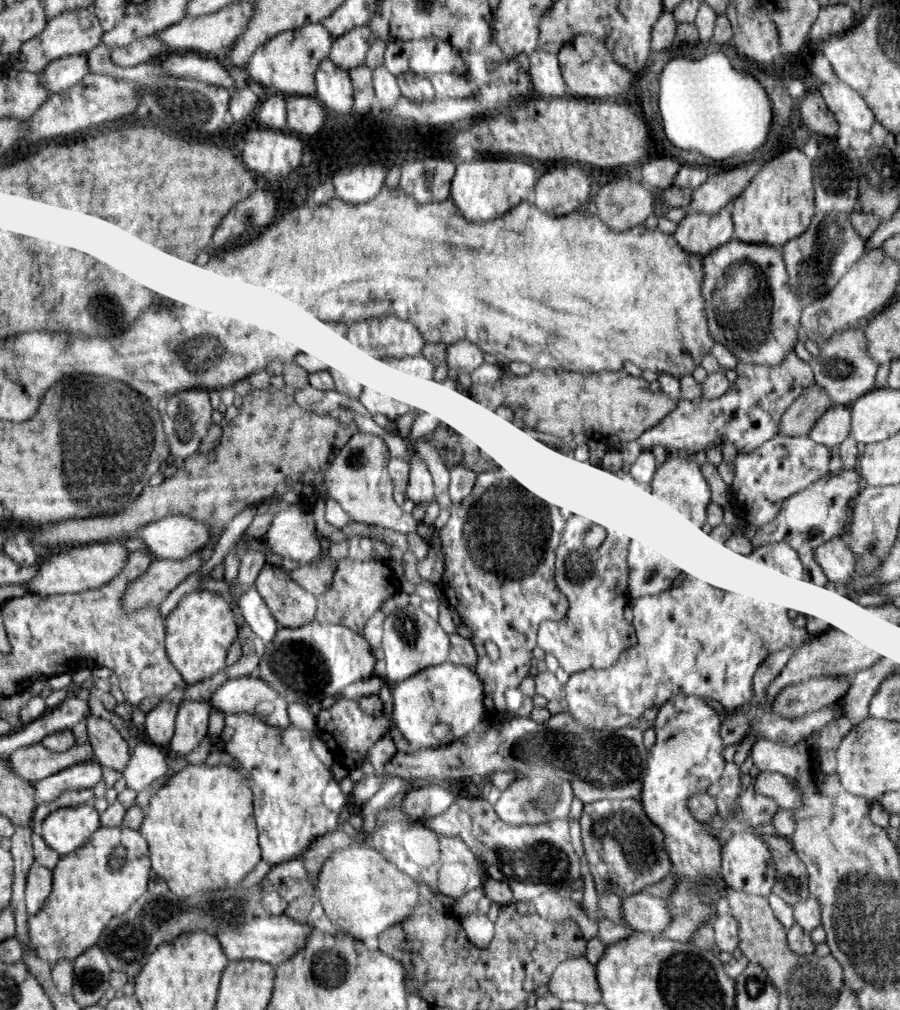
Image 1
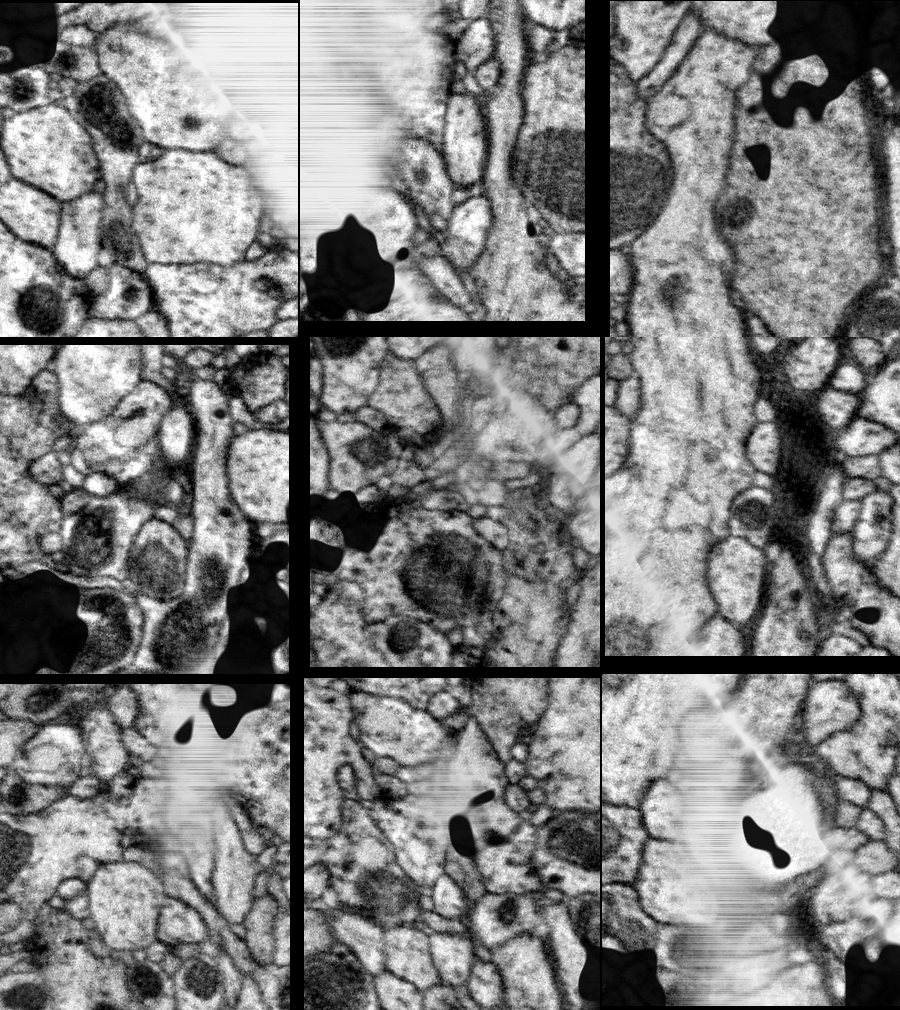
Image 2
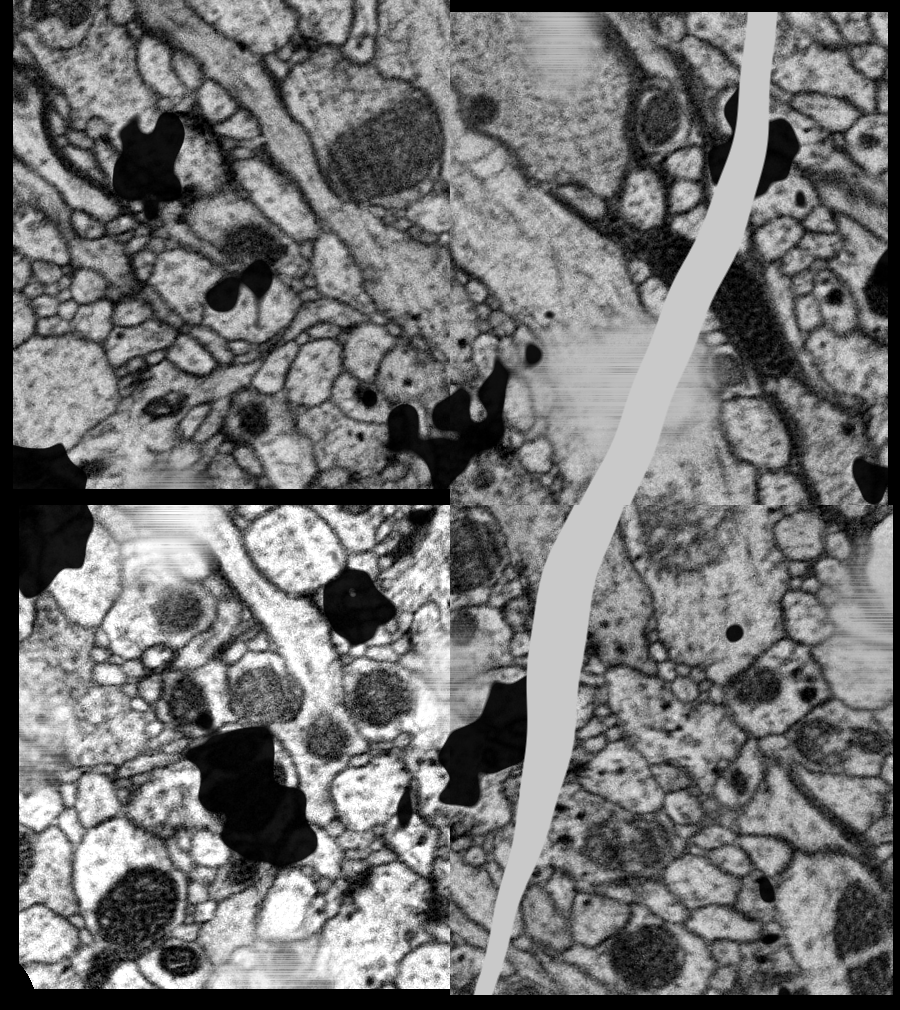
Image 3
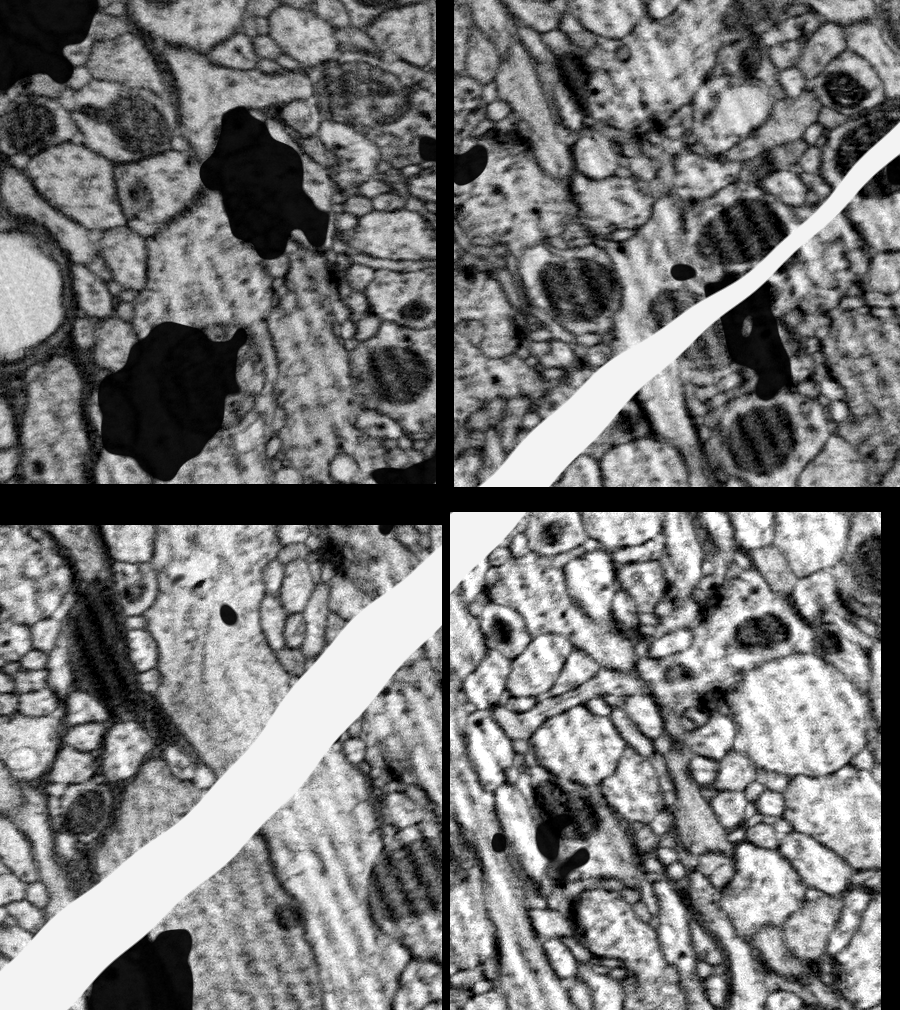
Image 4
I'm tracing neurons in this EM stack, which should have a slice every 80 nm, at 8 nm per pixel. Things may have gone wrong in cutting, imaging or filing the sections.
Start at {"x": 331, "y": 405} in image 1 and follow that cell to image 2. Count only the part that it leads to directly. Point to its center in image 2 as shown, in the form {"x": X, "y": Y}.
{"x": 591, "y": 397}

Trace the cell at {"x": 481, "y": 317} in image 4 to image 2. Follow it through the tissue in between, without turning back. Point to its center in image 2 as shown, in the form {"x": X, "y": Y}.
{"x": 389, "y": 652}

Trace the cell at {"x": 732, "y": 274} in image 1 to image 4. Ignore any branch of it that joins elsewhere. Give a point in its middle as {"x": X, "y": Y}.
{"x": 149, "y": 192}

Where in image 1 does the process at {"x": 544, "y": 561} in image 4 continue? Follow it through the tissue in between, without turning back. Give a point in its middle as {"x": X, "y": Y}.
{"x": 360, "y": 588}

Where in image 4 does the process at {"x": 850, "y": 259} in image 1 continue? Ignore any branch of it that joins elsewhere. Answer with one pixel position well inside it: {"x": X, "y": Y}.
{"x": 124, "y": 123}

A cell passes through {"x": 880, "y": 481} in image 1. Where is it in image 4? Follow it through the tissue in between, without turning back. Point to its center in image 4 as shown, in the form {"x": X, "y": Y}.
{"x": 300, "y": 33}

